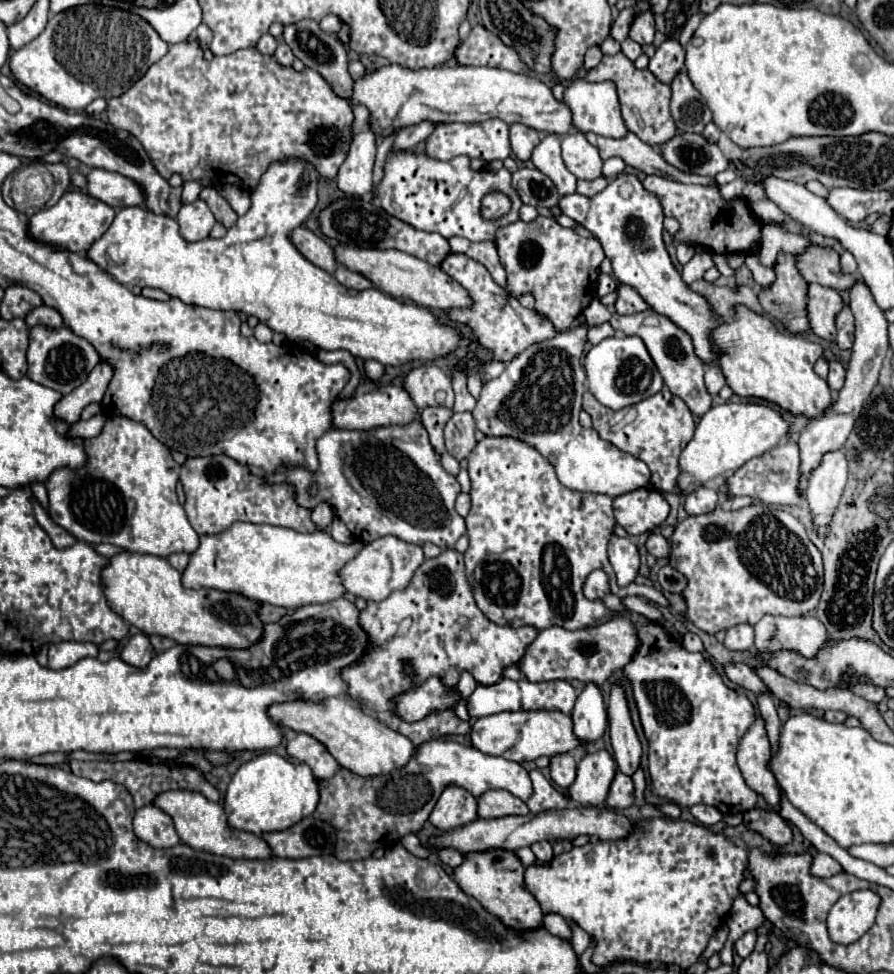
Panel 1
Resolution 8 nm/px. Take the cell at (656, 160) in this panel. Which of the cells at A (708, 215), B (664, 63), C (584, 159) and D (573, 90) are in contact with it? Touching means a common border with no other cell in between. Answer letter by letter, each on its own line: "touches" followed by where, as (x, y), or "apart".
A: touches (678, 181)
B: apart
C: touches (593, 146)
D: touches (607, 136)

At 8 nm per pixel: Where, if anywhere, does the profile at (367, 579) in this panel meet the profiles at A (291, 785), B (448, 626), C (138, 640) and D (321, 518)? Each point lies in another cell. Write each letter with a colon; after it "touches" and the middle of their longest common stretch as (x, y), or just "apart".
A: apart
B: touches (399, 590)
C: apart
D: apart

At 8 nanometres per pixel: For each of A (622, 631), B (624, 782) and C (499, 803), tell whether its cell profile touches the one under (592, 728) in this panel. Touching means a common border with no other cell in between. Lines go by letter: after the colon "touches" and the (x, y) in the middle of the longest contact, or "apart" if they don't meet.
A: touches (593, 684)
B: apart
C: apart

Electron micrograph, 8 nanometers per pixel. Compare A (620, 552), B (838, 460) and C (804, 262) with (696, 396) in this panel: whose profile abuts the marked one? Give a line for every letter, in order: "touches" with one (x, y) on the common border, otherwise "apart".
A: apart
B: apart
C: apart

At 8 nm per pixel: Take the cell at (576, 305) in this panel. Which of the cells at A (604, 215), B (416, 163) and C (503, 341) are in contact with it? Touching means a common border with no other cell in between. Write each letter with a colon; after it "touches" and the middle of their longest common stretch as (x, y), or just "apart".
A: touches (601, 246)
B: touches (503, 226)
C: touches (548, 318)

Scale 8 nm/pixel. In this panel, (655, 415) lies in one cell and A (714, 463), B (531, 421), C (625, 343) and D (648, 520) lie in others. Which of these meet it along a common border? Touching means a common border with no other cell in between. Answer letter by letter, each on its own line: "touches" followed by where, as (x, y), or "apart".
A: touches (681, 453)
B: touches (625, 452)
C: touches (625, 407)
D: touches (656, 490)

